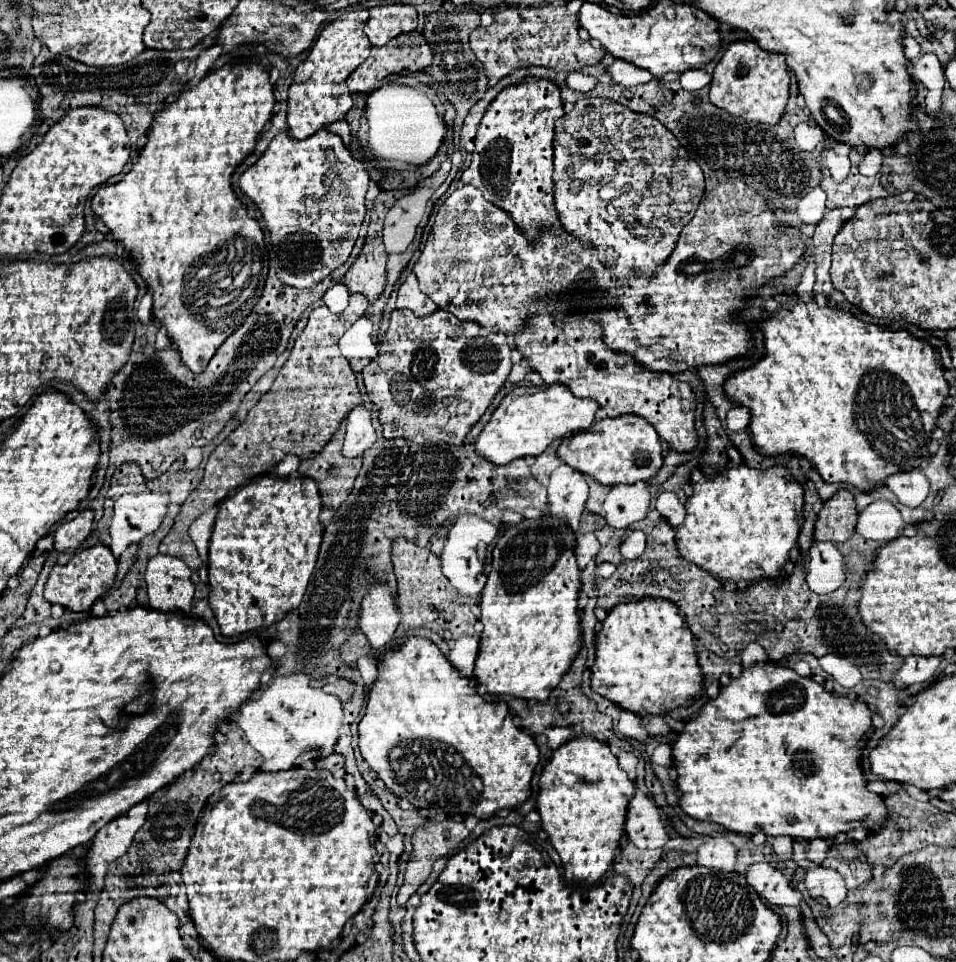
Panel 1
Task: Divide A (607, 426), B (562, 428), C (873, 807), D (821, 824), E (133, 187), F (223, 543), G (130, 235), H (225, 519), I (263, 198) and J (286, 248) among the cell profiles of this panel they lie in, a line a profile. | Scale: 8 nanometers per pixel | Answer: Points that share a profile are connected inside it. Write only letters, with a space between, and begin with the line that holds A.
A
B
C D
E G
F H
I J

